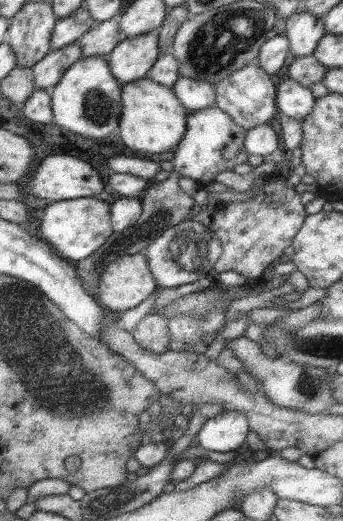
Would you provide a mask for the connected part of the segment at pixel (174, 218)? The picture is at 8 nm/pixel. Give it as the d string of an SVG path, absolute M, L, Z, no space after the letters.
M167 179L161 183L153 181L147 188L147 194L142 199L142 214L135 226L121 233L113 232L109 239L98 250L81 261L73 263L76 274L83 281L83 287L92 296L98 295L100 279L104 269L116 259L124 255L144 253L146 247L155 241L166 229L181 223L185 218L192 217L196 211L196 203L185 191L177 185L177 179Z

